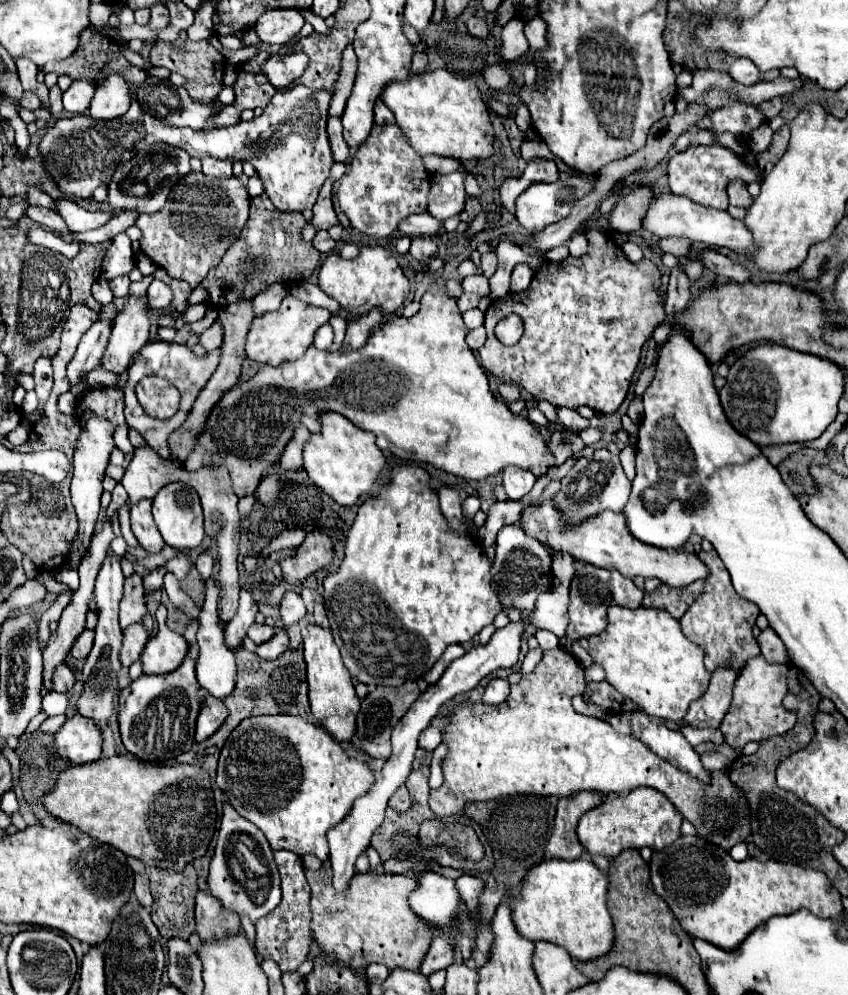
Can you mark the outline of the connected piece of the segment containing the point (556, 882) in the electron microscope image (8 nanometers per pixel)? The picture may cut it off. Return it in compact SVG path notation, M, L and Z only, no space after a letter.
M543 860L527 872L521 892L513 898L513 922L527 940L553 942L577 958L595 960L605 956L615 942L611 916L607 912L609 878L591 860Z

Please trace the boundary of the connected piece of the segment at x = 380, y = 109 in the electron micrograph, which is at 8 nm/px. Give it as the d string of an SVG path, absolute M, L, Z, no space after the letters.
M383 100L375 102L375 124L393 124L395 116L393 112L383 104Z

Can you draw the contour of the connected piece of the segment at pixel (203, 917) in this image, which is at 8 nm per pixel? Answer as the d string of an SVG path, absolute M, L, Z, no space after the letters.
M207 892L197 894L195 920L201 940L215 940L235 934L235 914L223 910L219 900Z

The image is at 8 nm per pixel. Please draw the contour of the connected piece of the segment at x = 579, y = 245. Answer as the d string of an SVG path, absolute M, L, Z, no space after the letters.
M579 230L569 240L569 254L573 258L579 258L579 256L583 256L587 252L587 246L589 246L589 242L587 242L587 236L585 236L585 230Z

